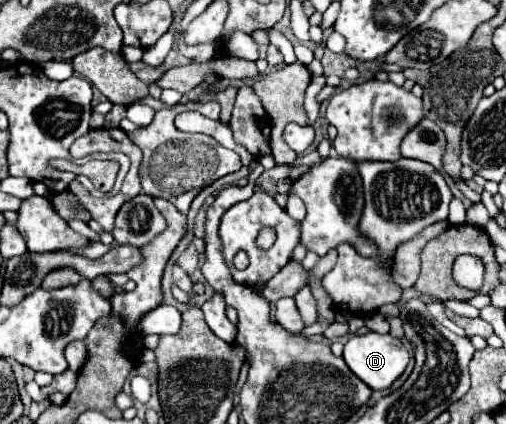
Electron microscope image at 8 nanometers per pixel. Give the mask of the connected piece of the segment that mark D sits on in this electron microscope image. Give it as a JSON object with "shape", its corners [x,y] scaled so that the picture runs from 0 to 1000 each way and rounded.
{"shape":[[[721,785],[721,790],[698,790],[678,823],[678,847],[690,861],[690,870],[717,899],[725,903],[737,922],[757,922],[773,913],[781,894],[792,889],[808,856],[808,833],[796,818],[792,800],[781,800],[773,790],[749,790],[749,785]]]}

